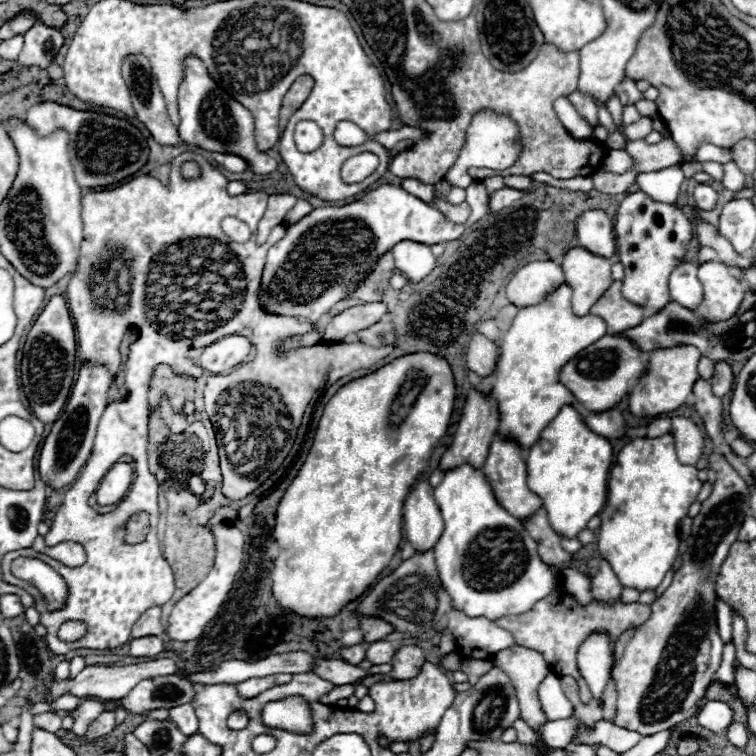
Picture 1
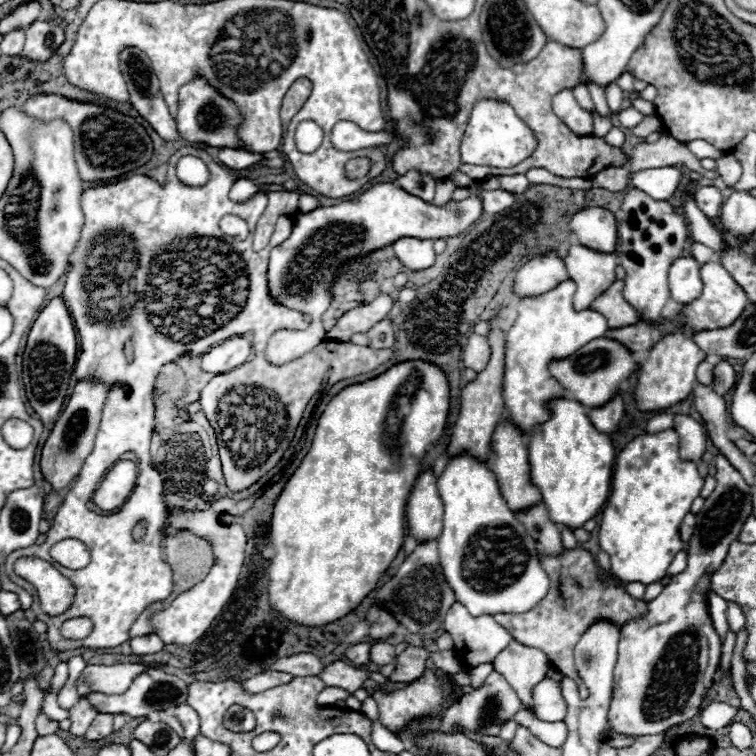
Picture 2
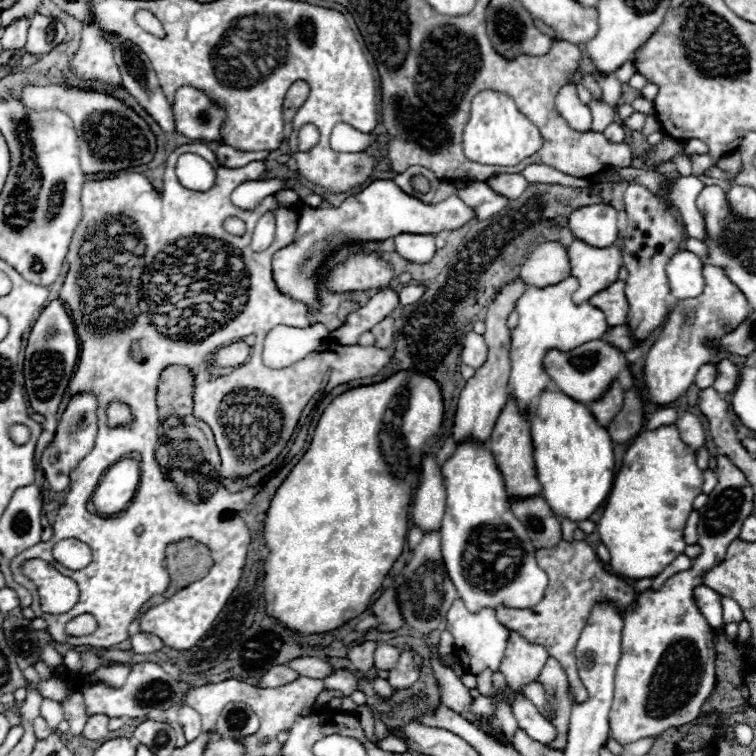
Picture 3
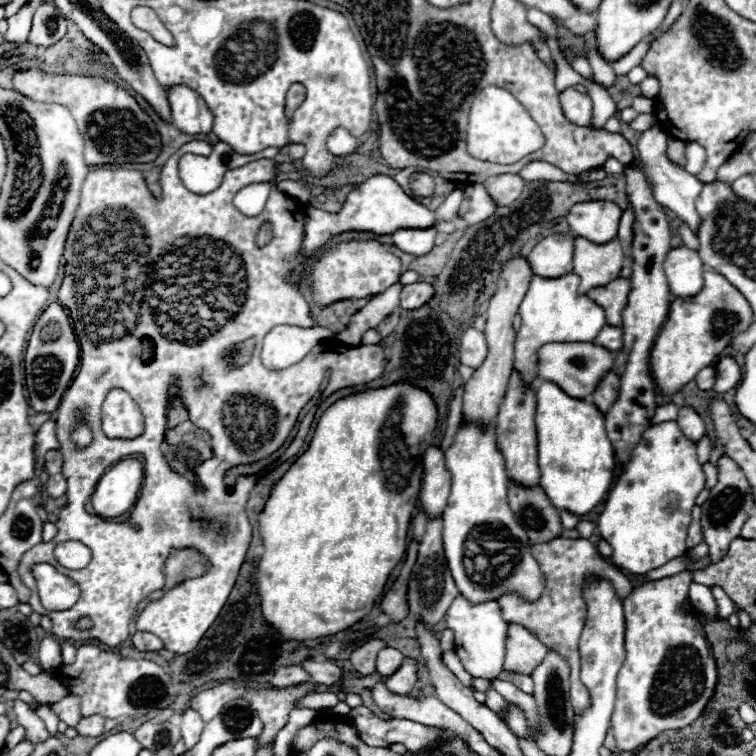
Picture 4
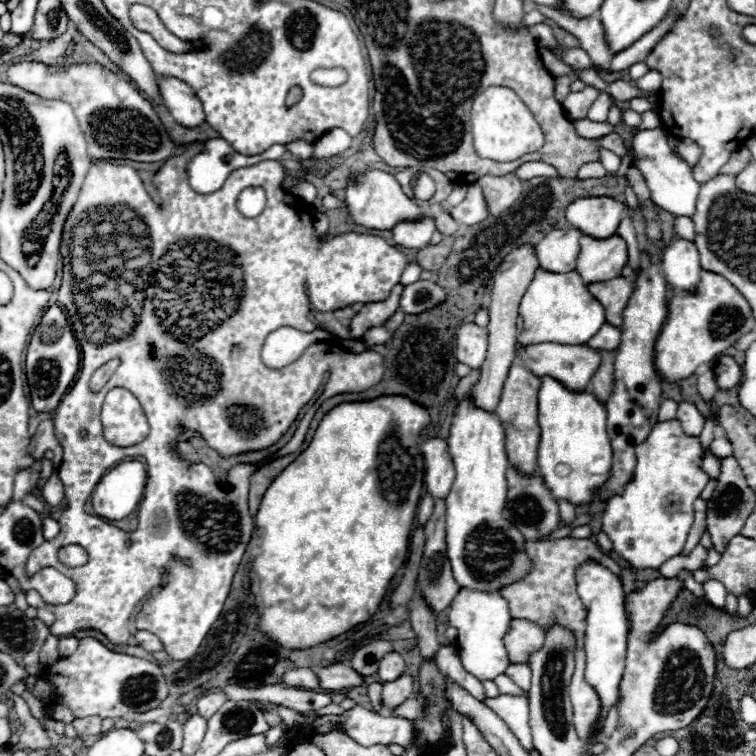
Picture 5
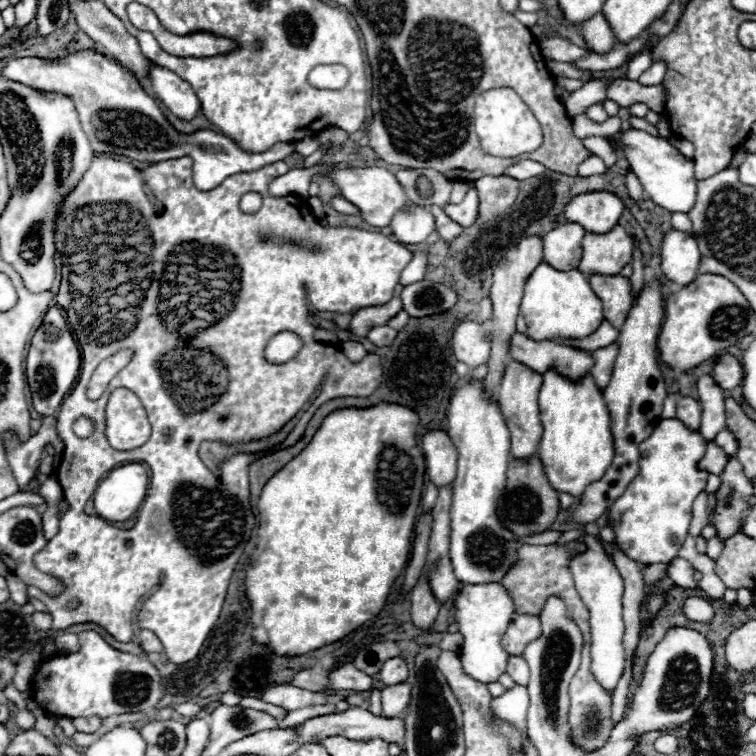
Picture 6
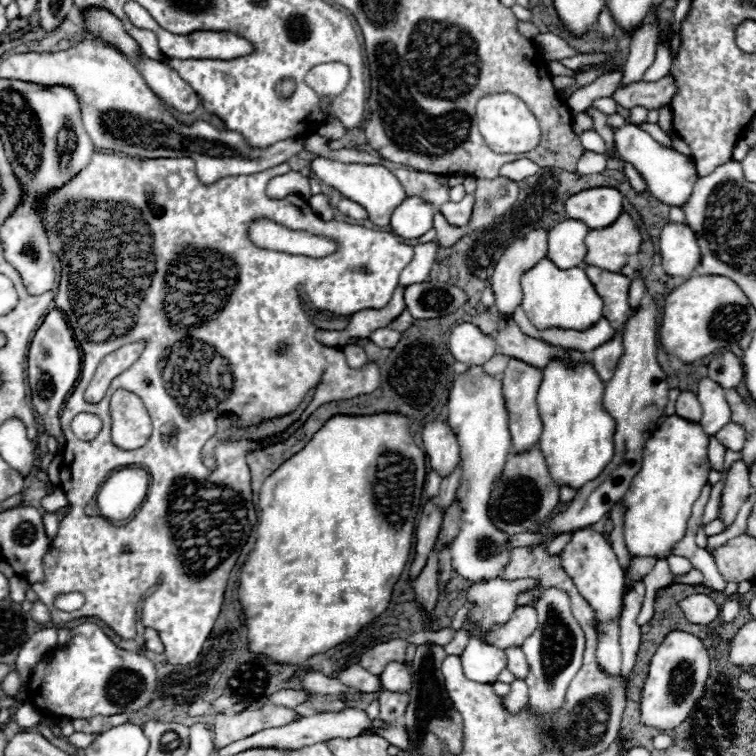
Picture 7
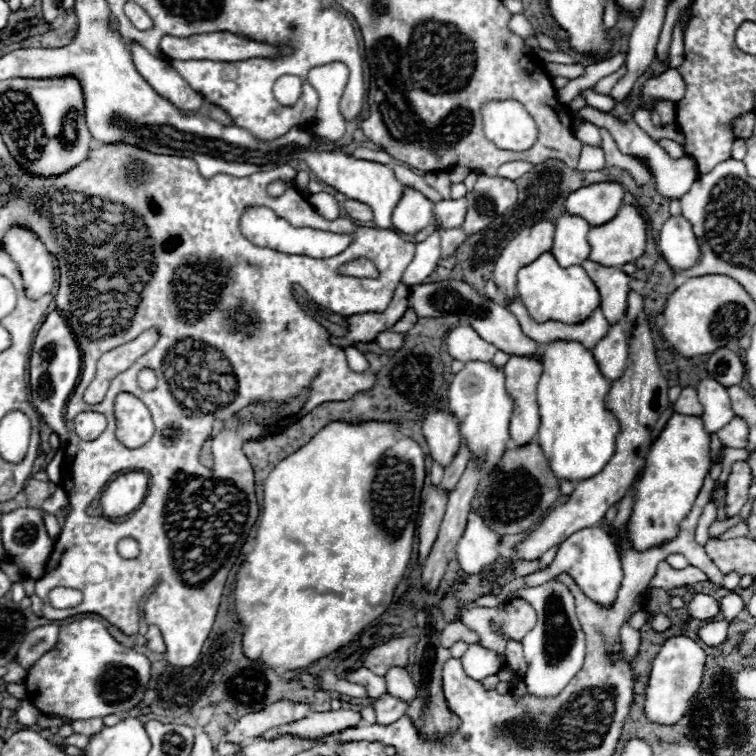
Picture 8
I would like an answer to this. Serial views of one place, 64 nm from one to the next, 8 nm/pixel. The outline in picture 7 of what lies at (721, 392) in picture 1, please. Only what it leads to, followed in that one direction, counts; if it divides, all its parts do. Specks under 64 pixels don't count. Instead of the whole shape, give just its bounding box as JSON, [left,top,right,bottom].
[708,352,744,388]

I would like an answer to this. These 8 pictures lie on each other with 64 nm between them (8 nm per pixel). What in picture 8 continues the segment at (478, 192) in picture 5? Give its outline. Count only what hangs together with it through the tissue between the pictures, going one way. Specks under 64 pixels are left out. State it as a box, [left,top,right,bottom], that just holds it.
[434,198,468,228]

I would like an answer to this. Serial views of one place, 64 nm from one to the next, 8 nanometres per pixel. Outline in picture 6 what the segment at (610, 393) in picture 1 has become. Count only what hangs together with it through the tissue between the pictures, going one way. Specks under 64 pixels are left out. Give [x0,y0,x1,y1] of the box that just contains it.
[510,332,594,380]

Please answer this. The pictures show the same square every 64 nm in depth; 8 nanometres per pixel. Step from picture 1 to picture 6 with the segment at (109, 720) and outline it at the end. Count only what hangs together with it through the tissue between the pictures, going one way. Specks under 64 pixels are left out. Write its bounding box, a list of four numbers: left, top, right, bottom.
[72,718,102,734]

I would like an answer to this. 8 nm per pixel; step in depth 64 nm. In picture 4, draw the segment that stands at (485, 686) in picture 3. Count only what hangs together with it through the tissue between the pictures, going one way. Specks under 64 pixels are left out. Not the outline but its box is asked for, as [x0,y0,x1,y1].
[485,686,508,720]

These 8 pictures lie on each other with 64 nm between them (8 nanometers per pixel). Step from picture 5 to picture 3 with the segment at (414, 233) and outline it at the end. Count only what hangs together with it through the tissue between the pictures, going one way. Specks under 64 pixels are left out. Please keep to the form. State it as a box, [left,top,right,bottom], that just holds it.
[394,234,434,264]

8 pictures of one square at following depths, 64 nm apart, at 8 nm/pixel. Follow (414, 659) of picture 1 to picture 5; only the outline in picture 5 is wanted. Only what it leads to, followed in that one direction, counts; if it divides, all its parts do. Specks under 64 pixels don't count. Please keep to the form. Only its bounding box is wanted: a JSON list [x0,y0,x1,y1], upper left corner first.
[382,672,414,706]

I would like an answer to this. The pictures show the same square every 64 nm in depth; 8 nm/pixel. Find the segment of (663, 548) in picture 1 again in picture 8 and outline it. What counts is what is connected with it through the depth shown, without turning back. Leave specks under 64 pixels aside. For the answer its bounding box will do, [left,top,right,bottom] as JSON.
[628,414,710,550]

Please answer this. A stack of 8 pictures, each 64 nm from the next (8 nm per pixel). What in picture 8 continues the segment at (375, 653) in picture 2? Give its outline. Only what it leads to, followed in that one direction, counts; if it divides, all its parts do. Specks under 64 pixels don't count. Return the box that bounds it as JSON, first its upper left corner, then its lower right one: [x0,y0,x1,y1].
[384,666,416,702]

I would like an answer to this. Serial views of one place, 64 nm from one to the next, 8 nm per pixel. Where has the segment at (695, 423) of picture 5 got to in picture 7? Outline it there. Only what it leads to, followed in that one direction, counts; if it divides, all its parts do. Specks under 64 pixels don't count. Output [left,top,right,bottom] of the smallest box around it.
[676,392,702,422]

